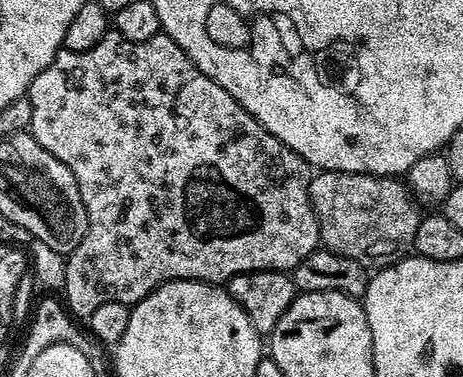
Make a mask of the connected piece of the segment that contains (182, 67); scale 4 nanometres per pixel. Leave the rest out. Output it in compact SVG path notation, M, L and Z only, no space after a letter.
M110 31L105 34L103 39L99 39L99 43L95 43L95 47L91 47L91 51L71 51L70 49L62 47L58 49L52 63L43 71L39 71L39 75L35 75L35 79L29 85L27 96L31 103L31 123L29 124L29 129L34 139L47 151L51 151L51 155L55 155L55 159L59 159L59 163L63 163L67 166L71 171L71 175L75 175L75 183L79 187L79 195L83 199L83 207L85 208L85 234L79 243L79 247L75 247L73 252L68 254L65 262L65 284L63 286L63 294L65 293L65 297L63 296L63 301L74 318L87 319L91 315L91 311L95 311L95 307L100 307L102 303L123 303L124 305L132 307L136 305L137 302L142 301L148 293L153 293L160 285L166 285L169 281L225 283L228 282L230 277L234 277L240 273L254 273L260 269L291 271L300 261L307 259L307 255L311 255L319 247L321 232L317 226L317 216L313 210L313 204L309 201L310 165L302 161L299 154L295 151L291 151L279 139L275 139L275 135L268 133L230 93L223 91L223 87L219 87L219 83L215 83L207 75L203 75L199 71L199 67L195 67L195 63L191 63L191 59L183 51L183 47L179 47L179 43L175 43L170 37L158 35L147 39L143 43L131 43L131 39L123 39L117 32Z

